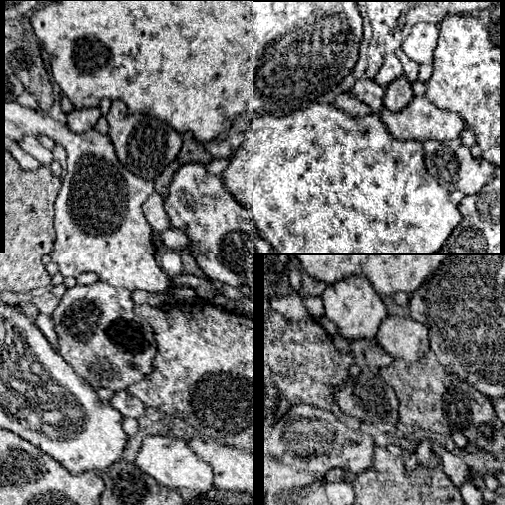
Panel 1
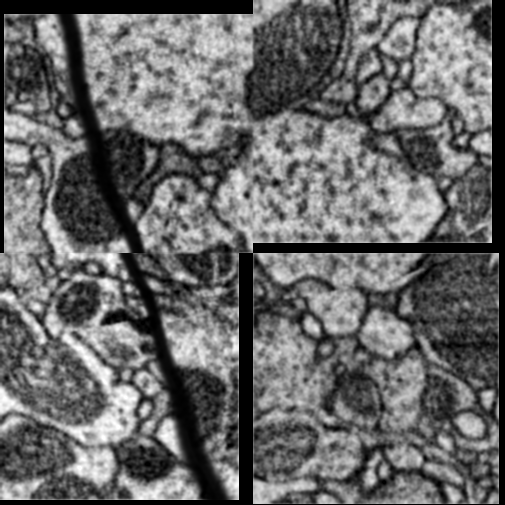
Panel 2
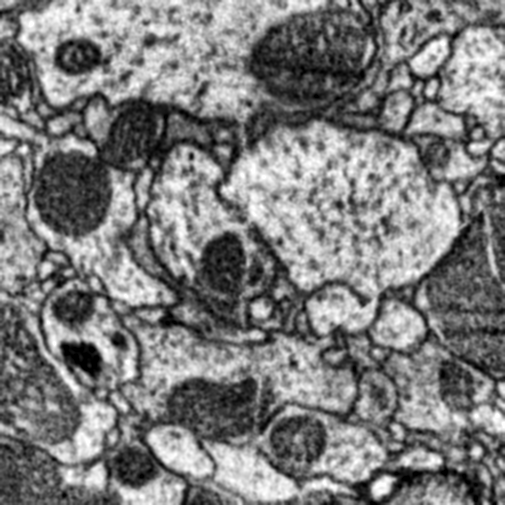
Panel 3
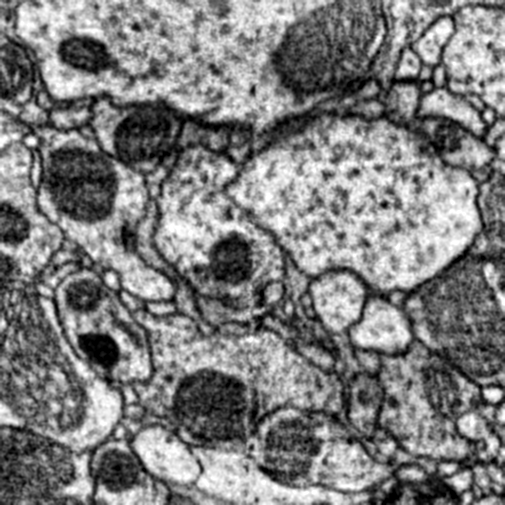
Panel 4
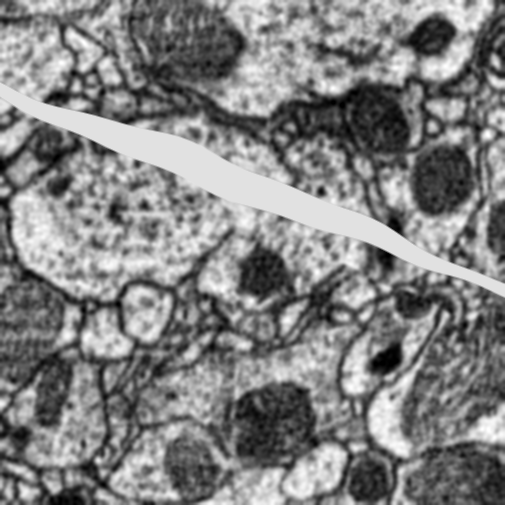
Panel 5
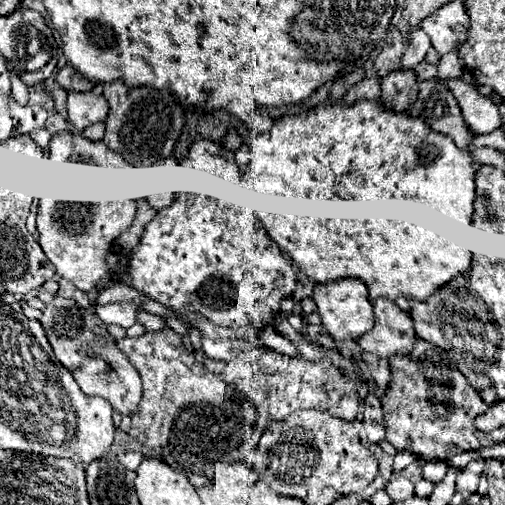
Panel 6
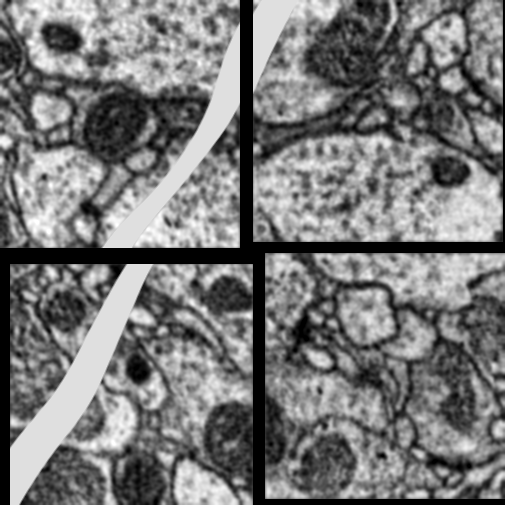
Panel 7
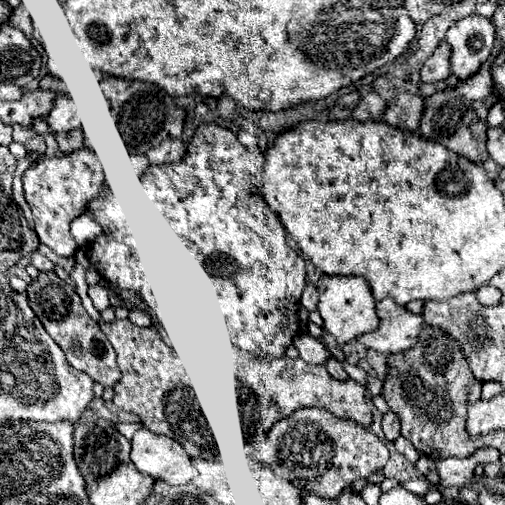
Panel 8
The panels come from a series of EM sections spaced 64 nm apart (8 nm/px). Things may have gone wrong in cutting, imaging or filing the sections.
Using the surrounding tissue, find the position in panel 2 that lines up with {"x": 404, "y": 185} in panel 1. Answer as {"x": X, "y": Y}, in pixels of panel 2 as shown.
{"x": 383, "y": 179}

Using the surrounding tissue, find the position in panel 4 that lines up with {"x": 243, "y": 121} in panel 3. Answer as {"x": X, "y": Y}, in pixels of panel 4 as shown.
{"x": 257, "y": 125}

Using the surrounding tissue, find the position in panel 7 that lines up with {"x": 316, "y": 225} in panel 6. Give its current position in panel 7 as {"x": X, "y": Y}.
{"x": 327, "y": 226}

